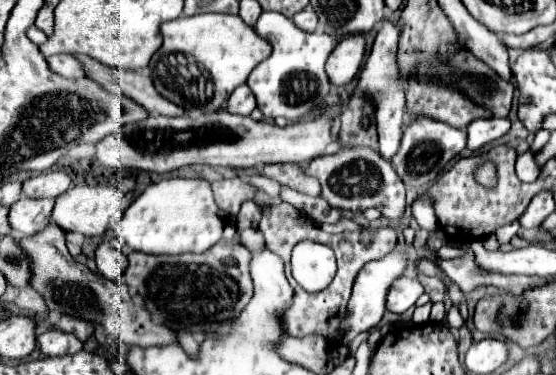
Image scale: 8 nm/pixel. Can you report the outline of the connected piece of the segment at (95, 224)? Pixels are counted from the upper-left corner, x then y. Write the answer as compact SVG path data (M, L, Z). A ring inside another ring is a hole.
M73 185L67 193L63 193L59 199L55 199L55 207L51 213L51 221L59 225L63 231L77 231L87 237L91 235L103 235L111 219L121 211L123 207L123 195L117 187L103 187L103 185Z

